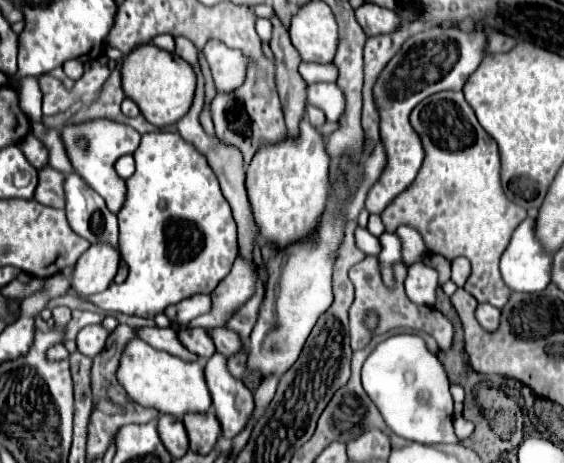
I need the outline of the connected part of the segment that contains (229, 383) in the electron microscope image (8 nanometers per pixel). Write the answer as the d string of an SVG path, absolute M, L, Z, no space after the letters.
M219 352L205 360L205 380L221 432L231 440L247 426L253 414L253 392L227 372L227 358Z

